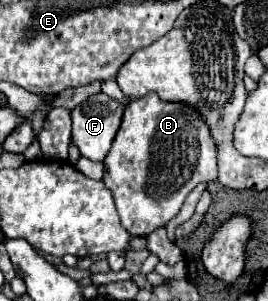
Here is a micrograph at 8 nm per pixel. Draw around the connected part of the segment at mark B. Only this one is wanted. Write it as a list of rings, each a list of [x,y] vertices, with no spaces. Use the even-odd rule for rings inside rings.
[[[147,94],[143,98],[131,100],[125,108],[121,128],[113,140],[113,146],[105,158],[105,176],[103,182],[115,198],[117,212],[121,216],[123,228],[131,236],[149,236],[153,230],[165,226],[183,206],[189,192],[201,184],[217,178],[217,160],[213,138],[207,130],[207,124],[199,114],[185,104],[163,102],[157,94]]]

